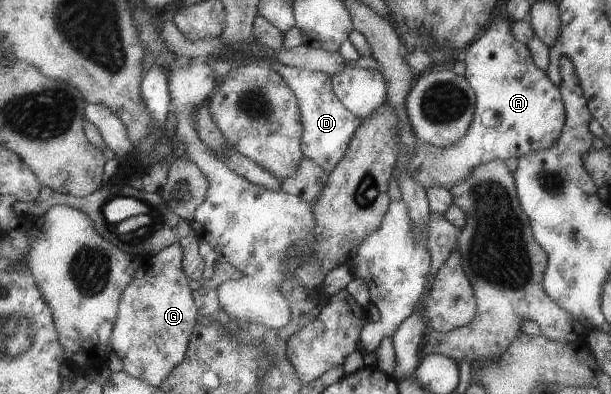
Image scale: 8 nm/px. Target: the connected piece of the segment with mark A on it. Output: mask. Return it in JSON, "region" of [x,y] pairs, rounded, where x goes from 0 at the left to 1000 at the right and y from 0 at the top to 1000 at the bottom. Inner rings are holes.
{"region":[[[833,51],[800,56],[787,86],[750,140],[759,157],[759,195],[779,236],[777,279],[771,320],[761,332],[759,350],[738,371],[718,376],[702,363],[692,363],[689,371],[679,365],[681,373],[664,411],[664,431],[669,447],[696,482],[702,475],[725,475],[735,482],[761,457],[761,449],[768,447],[769,431],[786,421],[787,414],[807,404],[823,409],[835,396],[848,404],[853,393],[863,393],[866,383],[882,383],[902,373],[915,350],[925,305],[925,274],[921,249],[917,244],[917,221],[903,211],[895,183],[876,168],[863,114],[843,102],[835,84],[835,71]]]}

